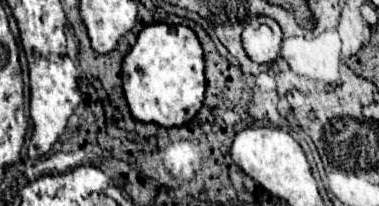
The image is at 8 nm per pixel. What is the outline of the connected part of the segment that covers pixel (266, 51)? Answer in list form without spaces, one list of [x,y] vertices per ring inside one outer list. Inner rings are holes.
[[[258,17],[250,21],[242,33],[242,43],[248,57],[256,63],[272,63],[280,57],[282,31],[280,25],[270,17]]]

